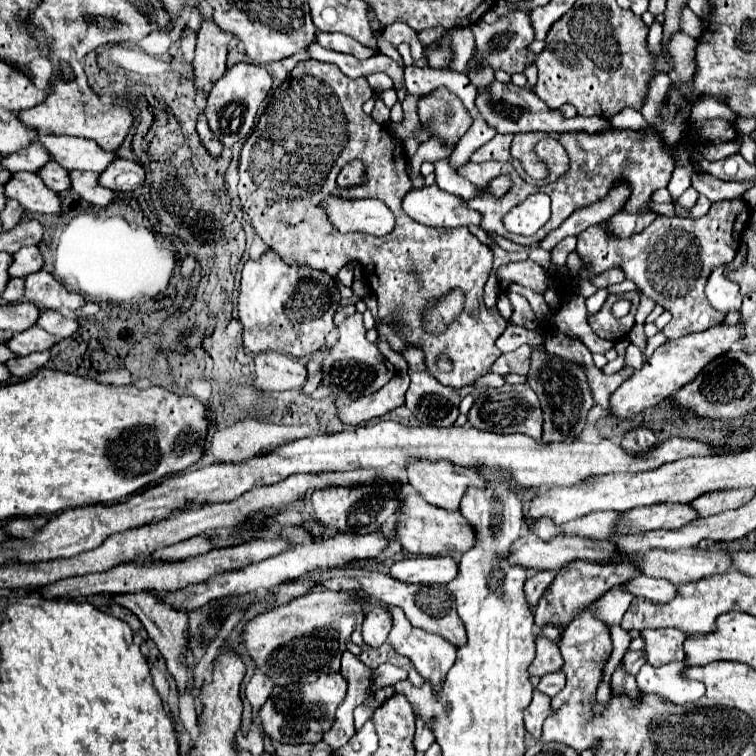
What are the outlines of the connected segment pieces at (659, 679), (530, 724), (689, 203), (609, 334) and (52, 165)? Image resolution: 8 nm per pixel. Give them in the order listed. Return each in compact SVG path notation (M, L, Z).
M679 661L661 667L645 663L637 673L637 685L643 693L659 693L679 705L703 697L705 685L699 681L683 679L681 669L685 669L685 663Z
M533 691L533 701L531 705L525 709L525 725L527 725L527 731L539 739L541 737L541 727L543 727L543 721L553 713L551 705L549 705L549 697L539 693L539 691Z
M690 187L677 199L677 203L682 208L691 209L696 204L697 199L698 192L693 187Z
M627 293L627 299L631 301L631 311L629 311L629 315L617 319L617 317L613 317L613 313L611 313L611 305L613 305L613 303L605 303L603 309L589 319L589 325L593 327L593 331L595 331L599 337L617 341L617 339L623 339L623 337L631 331L631 327L635 325L635 311L637 311L639 299L637 299L637 295L633 295L633 293Z
M49 161L45 165L45 169L39 171L39 177L45 181L45 185L57 193L65 191L71 187L71 177L69 177L69 171L63 169L59 163L55 161Z

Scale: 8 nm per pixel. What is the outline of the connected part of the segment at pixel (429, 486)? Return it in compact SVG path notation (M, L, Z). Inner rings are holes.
M415 461L407 465L409 483L425 497L427 503L457 511L467 485L483 485L483 477L473 469L449 461Z

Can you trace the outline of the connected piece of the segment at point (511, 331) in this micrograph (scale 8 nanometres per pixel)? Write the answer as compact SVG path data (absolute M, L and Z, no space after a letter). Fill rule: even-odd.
M507 325L507 329L501 333L501 337L497 339L497 347L501 351L513 351L521 345L541 345L543 343L543 335L539 329L531 331L525 327L517 327L517 325Z

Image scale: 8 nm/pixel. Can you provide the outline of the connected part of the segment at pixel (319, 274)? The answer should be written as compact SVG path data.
M273 249L265 251L259 259L249 259L241 271L239 287L239 323L243 325L243 345L251 353L277 351L291 357L305 357L319 351L325 345L325 337L331 333L333 315L339 311L337 279L325 271L315 271L307 265L291 265L283 261Z

